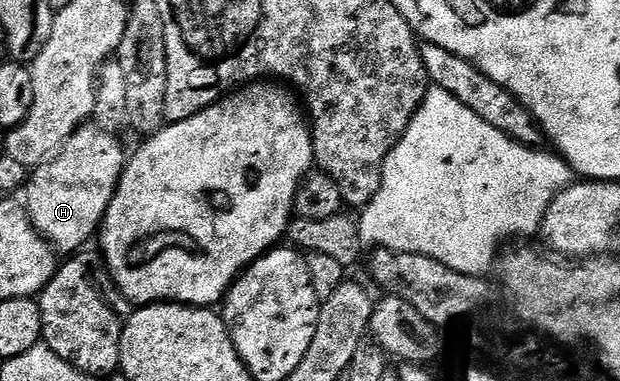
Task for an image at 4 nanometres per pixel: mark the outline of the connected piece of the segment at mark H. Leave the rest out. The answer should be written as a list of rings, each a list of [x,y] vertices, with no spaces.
[[[87,123],[77,129],[65,145],[58,150],[56,156],[49,163],[37,166],[29,174],[24,190],[24,208],[30,221],[43,239],[54,246],[62,255],[73,255],[85,250],[90,240],[95,240],[96,234],[102,228],[102,220],[106,218],[108,207],[114,198],[116,187],[126,170],[128,153],[122,150],[119,138],[106,129],[100,129],[93,123]]]

